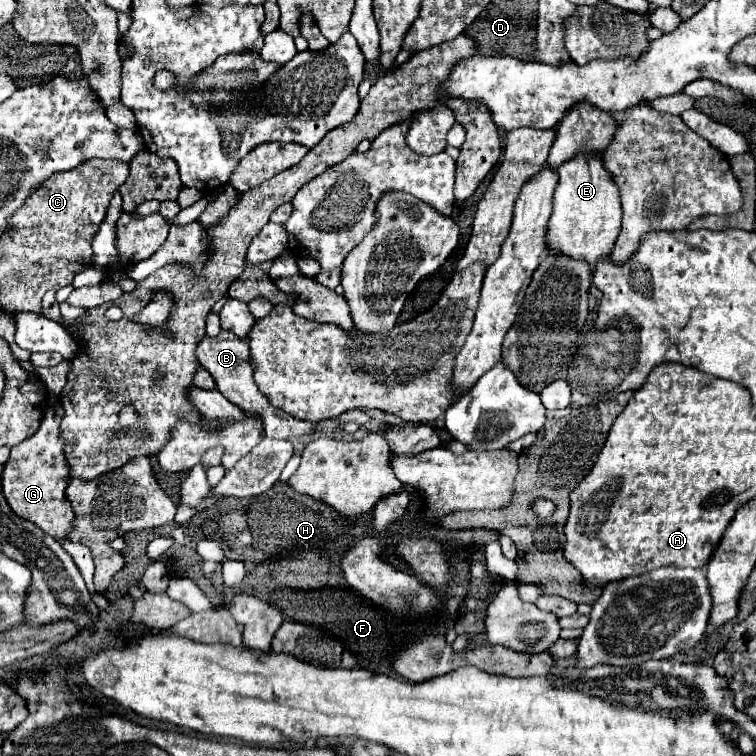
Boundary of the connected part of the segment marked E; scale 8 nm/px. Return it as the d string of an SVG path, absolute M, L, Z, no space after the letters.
M590 152L578 156L558 168L558 186L552 198L552 216L546 230L546 250L550 256L562 254L574 260L584 260L594 266L600 258L612 254L614 240L620 232L620 196L612 176L606 174L602 158Z

